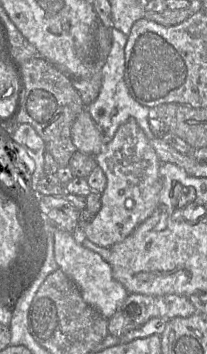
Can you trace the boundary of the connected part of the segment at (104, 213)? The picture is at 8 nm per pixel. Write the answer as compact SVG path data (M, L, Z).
M129 118L96 156L96 162L104 171L107 184L101 193L101 209L87 225L85 234L94 244L110 248L127 238L155 211L162 188L161 161L136 120Z

